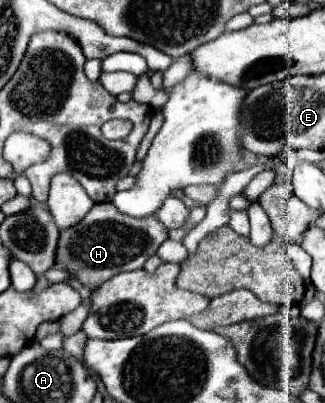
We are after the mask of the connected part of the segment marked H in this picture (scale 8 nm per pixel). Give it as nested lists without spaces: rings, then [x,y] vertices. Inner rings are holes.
[[[96,203],[80,223],[60,231],[54,267],[68,271],[70,279],[94,291],[122,271],[142,269],[166,237],[168,229],[154,217],[130,217],[120,213],[112,203]]]

